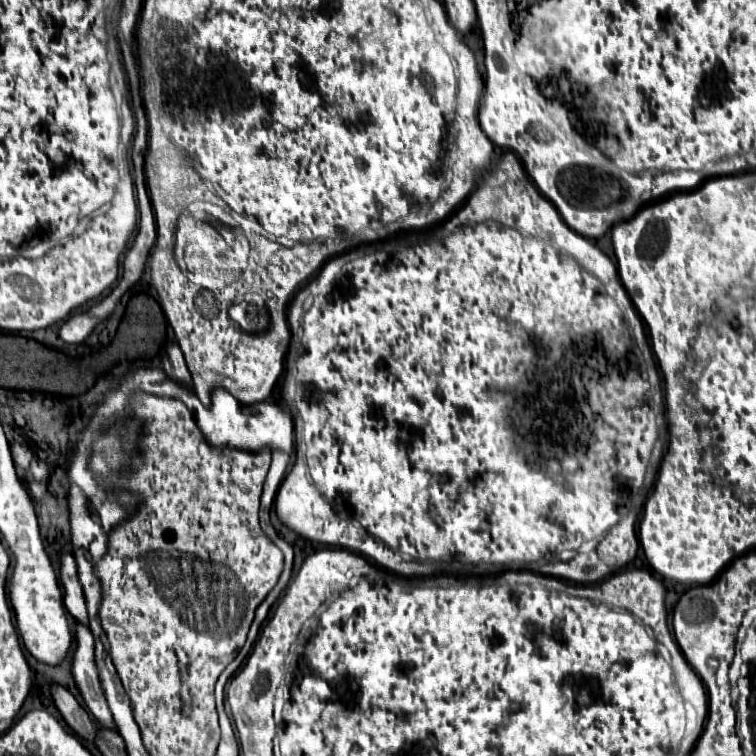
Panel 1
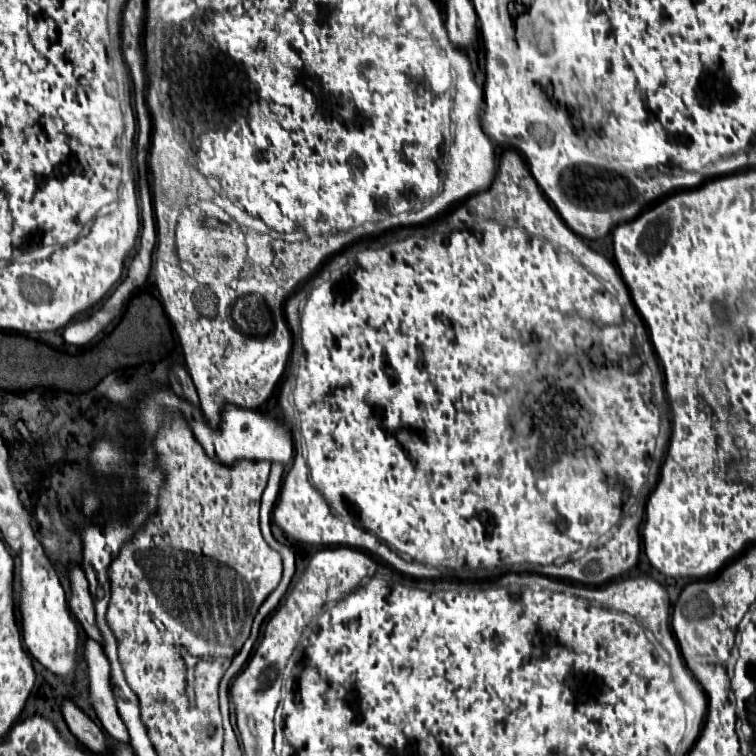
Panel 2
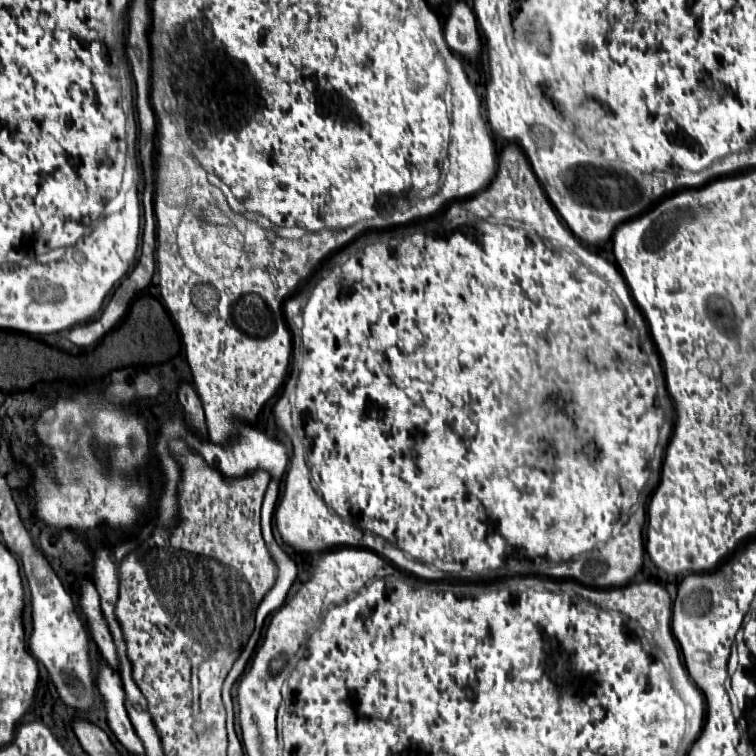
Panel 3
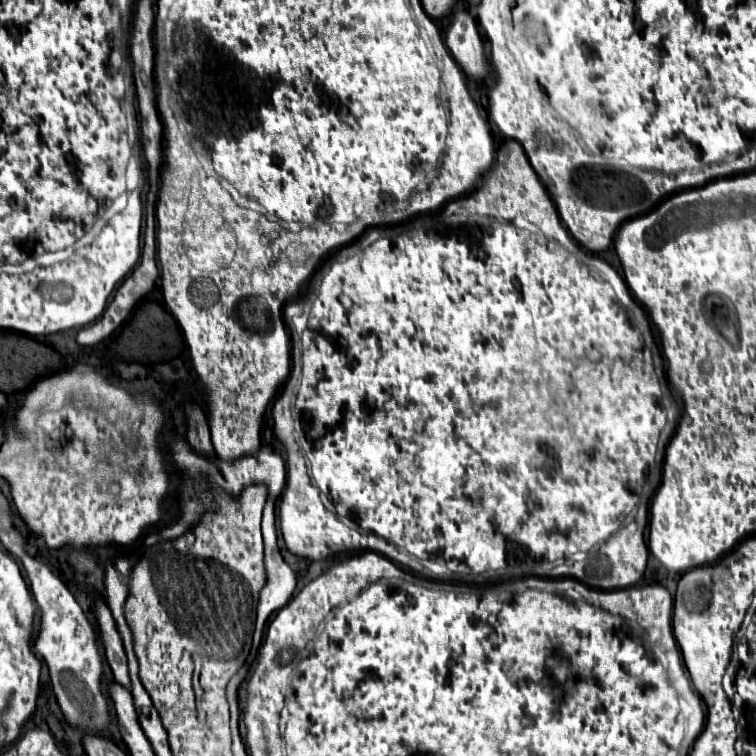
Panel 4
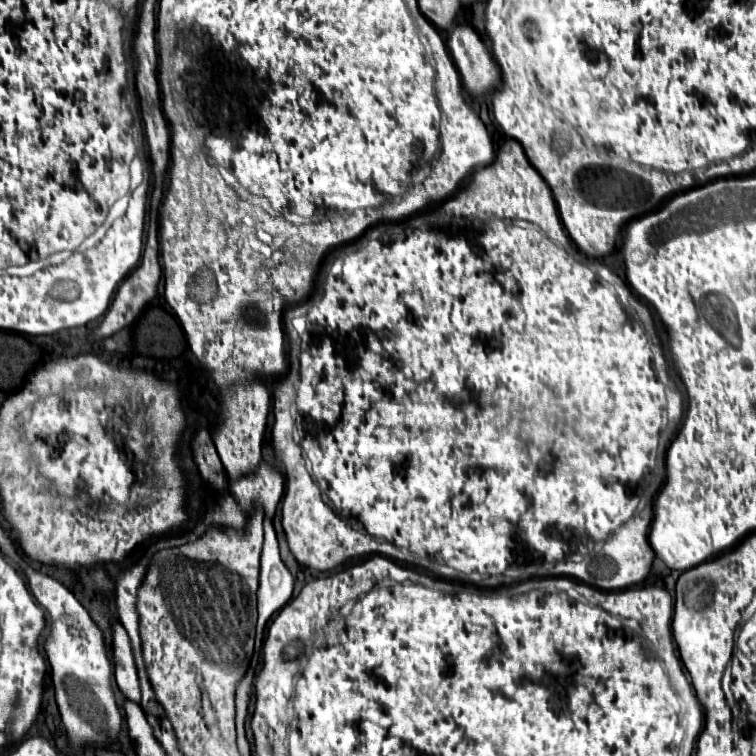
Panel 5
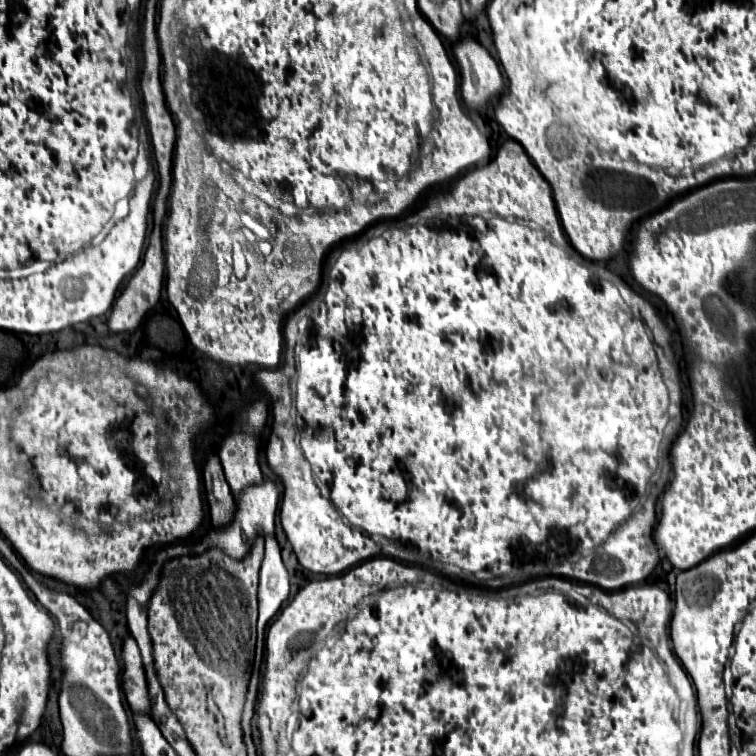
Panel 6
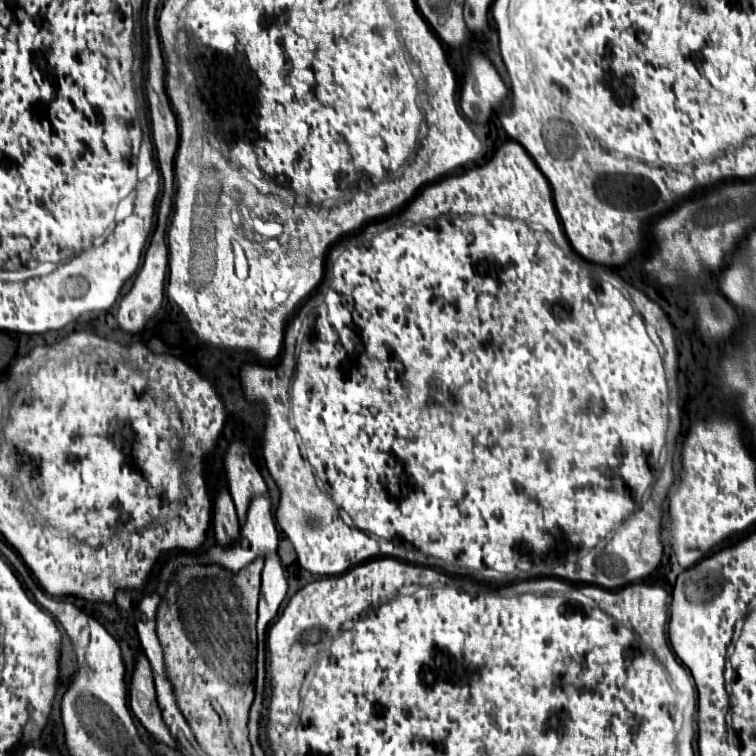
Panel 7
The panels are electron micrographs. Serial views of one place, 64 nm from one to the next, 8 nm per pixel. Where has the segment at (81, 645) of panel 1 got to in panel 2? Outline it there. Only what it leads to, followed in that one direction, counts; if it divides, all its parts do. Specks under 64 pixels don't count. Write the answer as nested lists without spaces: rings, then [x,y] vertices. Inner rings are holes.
[[[86,638],[84,642],[84,672],[88,678],[88,690],[90,690],[90,702],[92,708],[102,722],[104,730],[120,740],[128,742],[126,726],[122,724],[116,706],[114,706],[114,694],[110,690],[110,664],[100,648],[100,644],[94,638]]]

